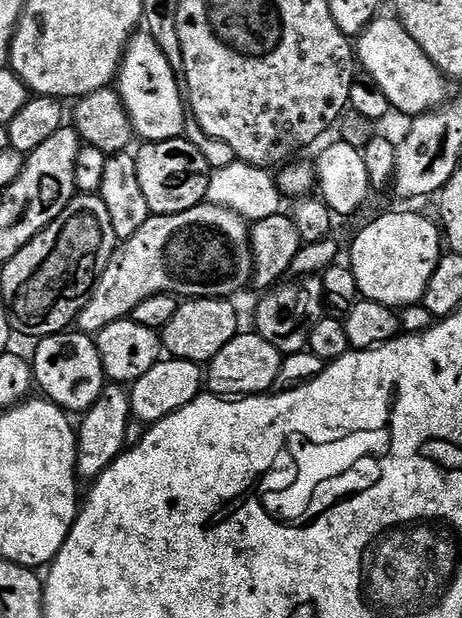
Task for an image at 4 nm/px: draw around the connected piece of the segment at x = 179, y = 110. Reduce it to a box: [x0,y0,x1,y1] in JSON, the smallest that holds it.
[118,31,186,141]

